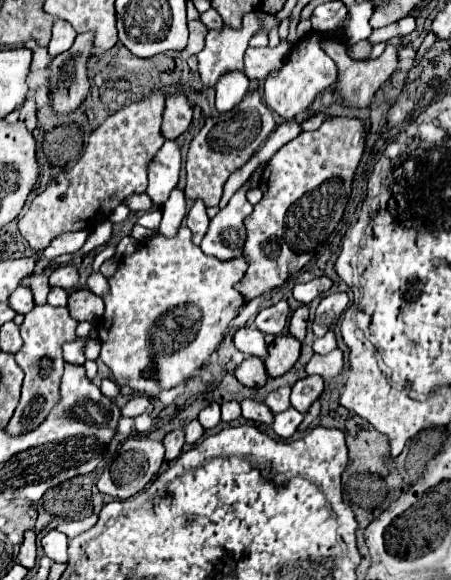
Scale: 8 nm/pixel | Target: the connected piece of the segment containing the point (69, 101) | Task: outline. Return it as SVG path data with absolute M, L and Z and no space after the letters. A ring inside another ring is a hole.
M90 33L78 35L72 49L54 57L50 63L50 93L58 115L78 109L90 91L86 63L90 59L92 39L94 37Z

